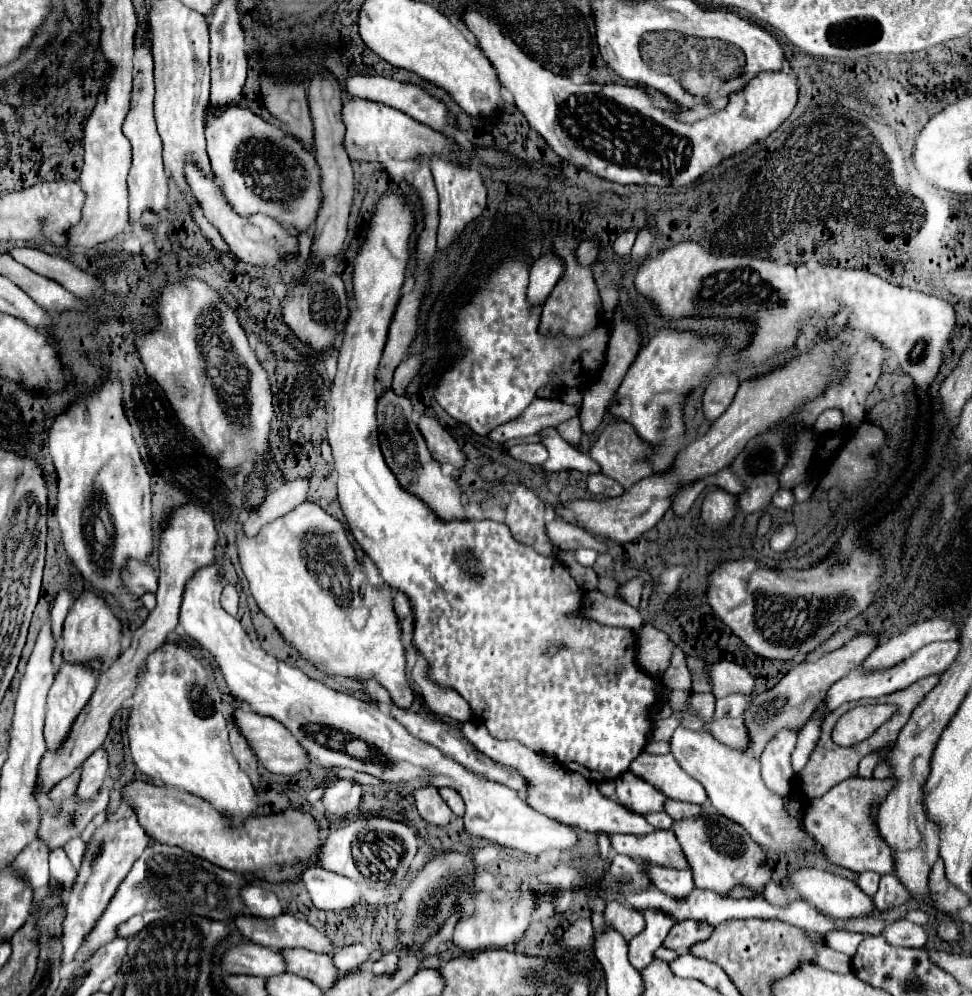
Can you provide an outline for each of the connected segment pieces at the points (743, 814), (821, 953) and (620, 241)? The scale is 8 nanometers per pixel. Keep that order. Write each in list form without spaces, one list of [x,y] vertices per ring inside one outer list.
[[[677,728],[671,736],[671,754],[689,776],[703,784],[711,806],[725,818],[743,826],[759,846],[779,854],[807,854],[819,848],[817,842],[803,830],[801,820],[789,814],[785,800],[765,786],[759,772],[759,760],[751,752],[733,752],[705,730],[691,732]]]
[[[809,936],[817,942],[817,962],[823,966],[823,968],[829,968],[833,972],[839,972],[839,974],[849,974],[851,972],[851,960],[849,956],[837,952],[837,950],[831,950],[829,946],[823,944],[823,940],[817,940],[817,936]]]
[[[629,230],[629,232],[621,234],[621,236],[615,240],[615,244],[613,244],[615,254],[617,254],[619,258],[627,258],[629,252],[631,252],[631,246],[633,246],[633,242],[635,242],[635,238],[637,238],[637,232],[635,232],[635,230]]]

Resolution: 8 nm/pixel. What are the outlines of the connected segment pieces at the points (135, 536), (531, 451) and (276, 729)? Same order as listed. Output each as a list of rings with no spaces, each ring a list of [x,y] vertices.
[[[111,378],[101,392],[77,402],[53,422],[49,430],[49,450],[59,478],[57,494],[57,522],[63,534],[63,546],[79,576],[99,594],[113,596],[119,606],[137,614],[141,600],[129,592],[123,582],[123,572],[131,560],[147,562],[153,554],[153,516],[151,516],[151,478],[139,456],[129,422],[123,414],[121,384]]]
[[[542,443],[517,444],[509,448],[509,454],[517,460],[523,460],[527,464],[543,464],[548,458],[546,448]]]
[[[235,710],[233,712],[233,722],[237,726],[237,730],[241,732],[241,736],[247,740],[249,748],[253,750],[257,762],[261,766],[265,766],[269,772],[273,774],[297,774],[301,772],[305,766],[307,766],[307,756],[305,756],[305,750],[297,744],[297,740],[291,736],[291,732],[287,728],[283,728],[277,720],[273,718],[265,718],[265,716],[259,716],[255,712],[245,712],[245,710]]]

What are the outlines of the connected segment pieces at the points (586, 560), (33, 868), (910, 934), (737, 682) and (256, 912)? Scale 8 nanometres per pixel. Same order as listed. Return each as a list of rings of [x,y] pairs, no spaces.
[[[584,548],[581,552],[580,550],[570,550],[572,551],[575,560],[584,567],[592,567],[597,559],[597,552],[593,549]]]
[[[33,840],[25,852],[17,856],[17,860],[11,864],[11,870],[29,882],[31,888],[45,886],[49,882],[49,848],[47,844],[41,844],[41,840]]]
[[[901,920],[897,924],[889,924],[881,932],[881,936],[893,946],[913,946],[913,948],[925,946],[925,940],[927,940],[927,934],[921,926],[905,922],[905,920]]]
[[[735,662],[709,664],[707,676],[709,676],[709,682],[713,686],[715,698],[727,696],[731,692],[743,692],[743,694],[753,692],[753,684],[755,684],[753,676],[749,674],[747,668],[737,666]]]
[[[259,884],[243,886],[241,888],[241,900],[247,908],[245,912],[253,914],[253,916],[259,916],[259,918],[275,918],[283,912],[277,896],[271,890],[259,886]]]

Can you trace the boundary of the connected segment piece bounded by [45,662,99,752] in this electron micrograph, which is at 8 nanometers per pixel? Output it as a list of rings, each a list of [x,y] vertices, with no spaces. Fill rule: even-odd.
[[[65,664],[61,666],[59,674],[55,676],[55,682],[49,690],[47,696],[47,716],[45,716],[45,742],[47,742],[47,750],[55,752],[63,746],[63,742],[67,740],[73,722],[77,720],[77,716],[81,714],[81,710],[85,708],[85,704],[89,702],[95,686],[97,686],[97,678],[99,672],[97,668],[81,668],[81,664]]]

